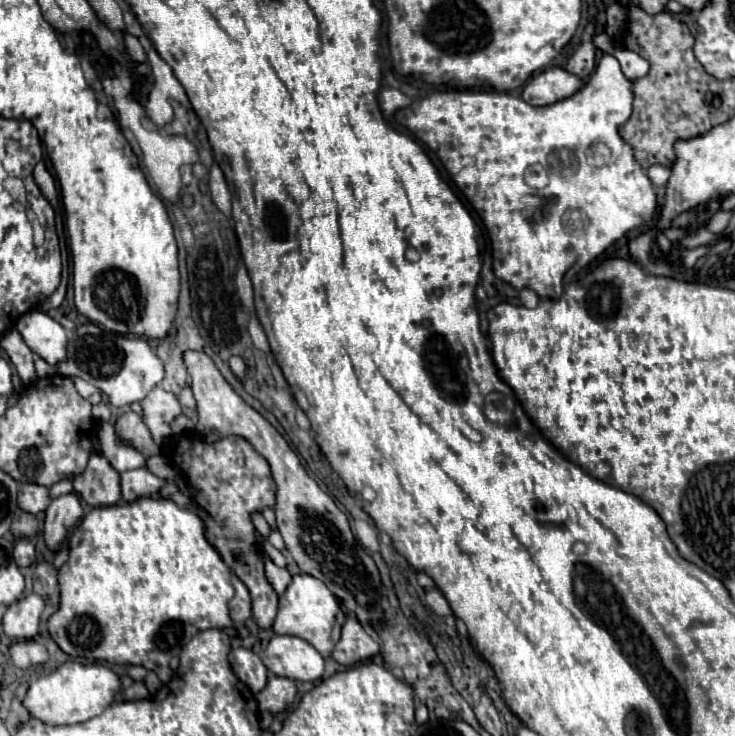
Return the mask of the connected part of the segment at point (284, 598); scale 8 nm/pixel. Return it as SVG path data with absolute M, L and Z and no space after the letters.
M295 575L287 591L279 597L279 613L275 617L273 631L277 635L301 637L309 645L313 645L323 655L323 659L329 659L333 655L337 641L341 639L343 623L345 623L345 613L337 597L325 587L325 583L321 583L311 575Z

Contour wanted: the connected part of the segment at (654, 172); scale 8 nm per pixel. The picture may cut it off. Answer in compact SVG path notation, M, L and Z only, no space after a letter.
M653 165L653 167L647 169L647 175L649 175L649 179L653 181L653 185L657 185L657 187L665 187L667 181L669 181L671 171L669 171L667 167L663 167L663 165Z

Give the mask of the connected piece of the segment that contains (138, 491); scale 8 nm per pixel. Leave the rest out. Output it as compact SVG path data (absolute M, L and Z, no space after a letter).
M145 467L125 471L121 473L121 499L125 503L131 503L141 497L155 497L163 483L165 483L163 479L155 477Z

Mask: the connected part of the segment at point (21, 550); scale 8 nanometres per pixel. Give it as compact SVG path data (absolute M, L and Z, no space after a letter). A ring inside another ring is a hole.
M19 539L15 543L13 557L15 557L15 563L19 567L29 567L35 561L35 545L31 541L27 541L27 539Z

